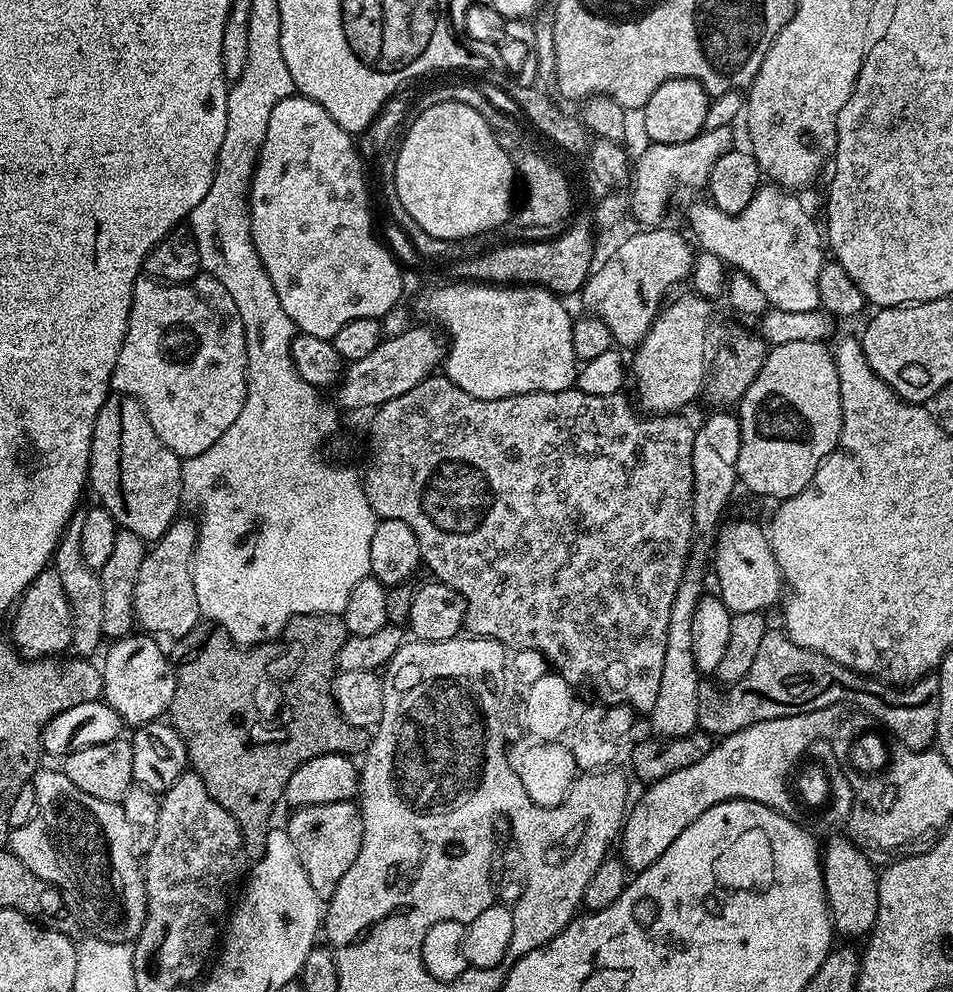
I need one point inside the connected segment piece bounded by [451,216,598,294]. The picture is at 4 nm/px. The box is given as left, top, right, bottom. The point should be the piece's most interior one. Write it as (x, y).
(563, 264)

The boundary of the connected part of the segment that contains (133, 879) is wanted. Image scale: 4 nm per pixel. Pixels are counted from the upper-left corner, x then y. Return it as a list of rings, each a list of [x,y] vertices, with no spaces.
[[[40,770],[30,783],[36,795],[36,809],[21,828],[12,828],[10,851],[38,878],[44,879],[61,893],[67,911],[82,925],[83,931],[106,942],[127,944],[139,936],[148,913],[144,870],[136,850],[136,833],[124,813],[123,803],[102,802],[80,792],[62,770]]]

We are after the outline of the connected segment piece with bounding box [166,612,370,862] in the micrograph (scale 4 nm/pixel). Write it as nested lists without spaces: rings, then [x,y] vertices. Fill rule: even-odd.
[[[311,612],[305,616],[294,616],[284,627],[279,638],[269,640],[267,644],[255,646],[241,646],[234,643],[230,634],[226,634],[226,630],[222,627],[212,626],[209,629],[207,632],[204,626],[197,626],[188,636],[183,637],[182,644],[192,651],[192,657],[184,665],[176,668],[176,689],[166,716],[175,732],[184,739],[191,771],[198,773],[202,778],[210,798],[214,798],[214,802],[218,802],[218,806],[225,808],[230,814],[230,818],[234,818],[234,822],[238,822],[240,833],[244,839],[245,857],[249,861],[255,862],[262,858],[262,854],[266,854],[266,838],[269,827],[273,823],[272,811],[275,810],[276,803],[279,805],[284,799],[286,782],[290,782],[290,774],[294,774],[294,770],[298,770],[298,766],[302,766],[302,762],[310,762],[310,758],[318,758],[322,754],[341,752],[343,756],[359,757],[367,752],[370,736],[365,729],[350,726],[350,722],[346,722],[346,718],[342,718],[332,697],[332,679],[336,677],[338,671],[336,666],[338,650],[342,650],[342,646],[349,638],[343,615],[335,612]]]

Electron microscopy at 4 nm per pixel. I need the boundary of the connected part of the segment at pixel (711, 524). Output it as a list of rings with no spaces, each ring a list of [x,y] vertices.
[[[731,411],[712,412],[696,428],[694,438],[694,454],[692,465],[694,466],[694,490],[692,491],[692,527],[695,535],[717,535],[721,527],[720,515],[732,496],[732,491],[738,488],[736,475],[736,463],[738,462],[738,450],[740,449],[740,421]]]

